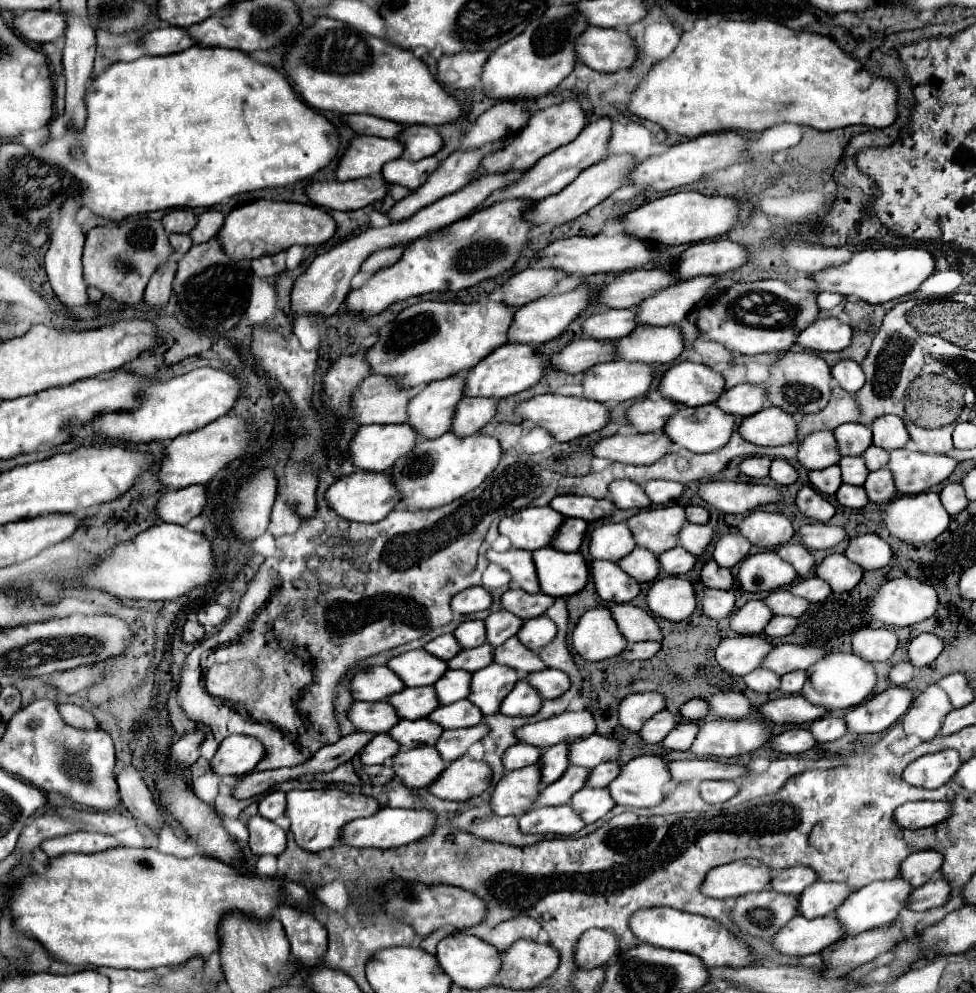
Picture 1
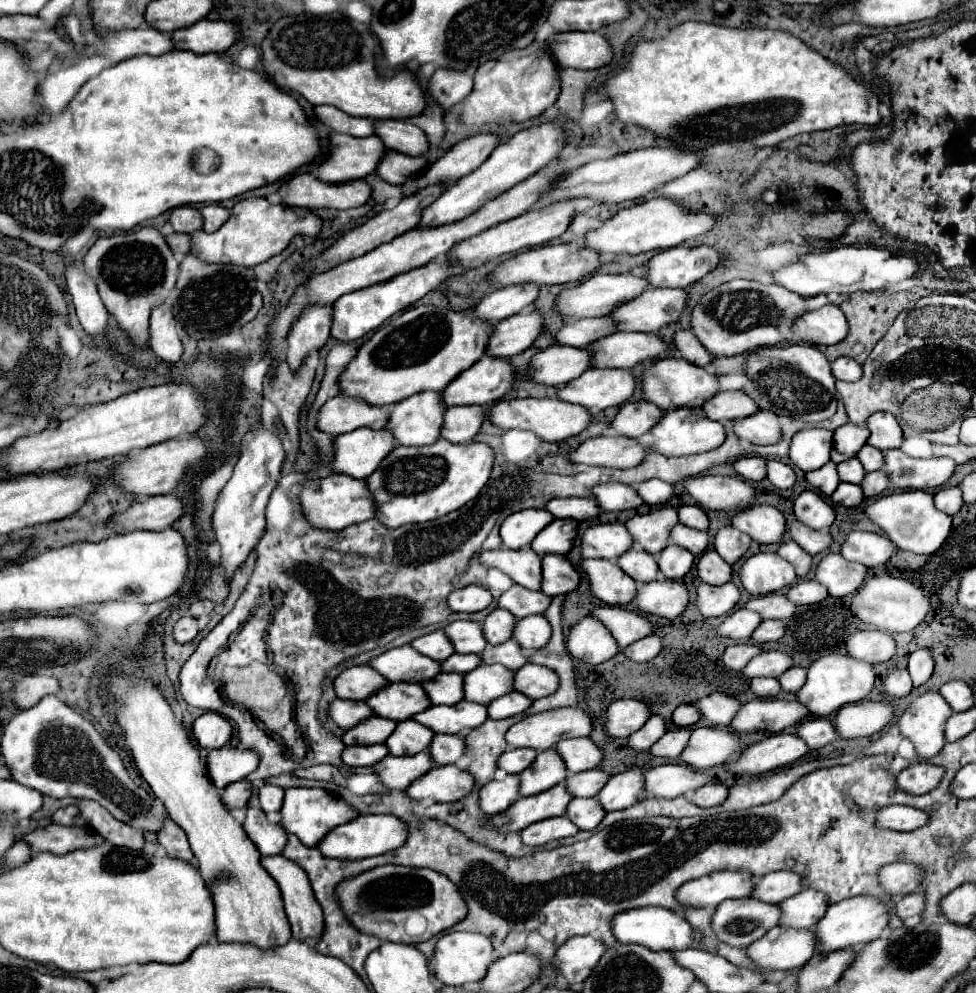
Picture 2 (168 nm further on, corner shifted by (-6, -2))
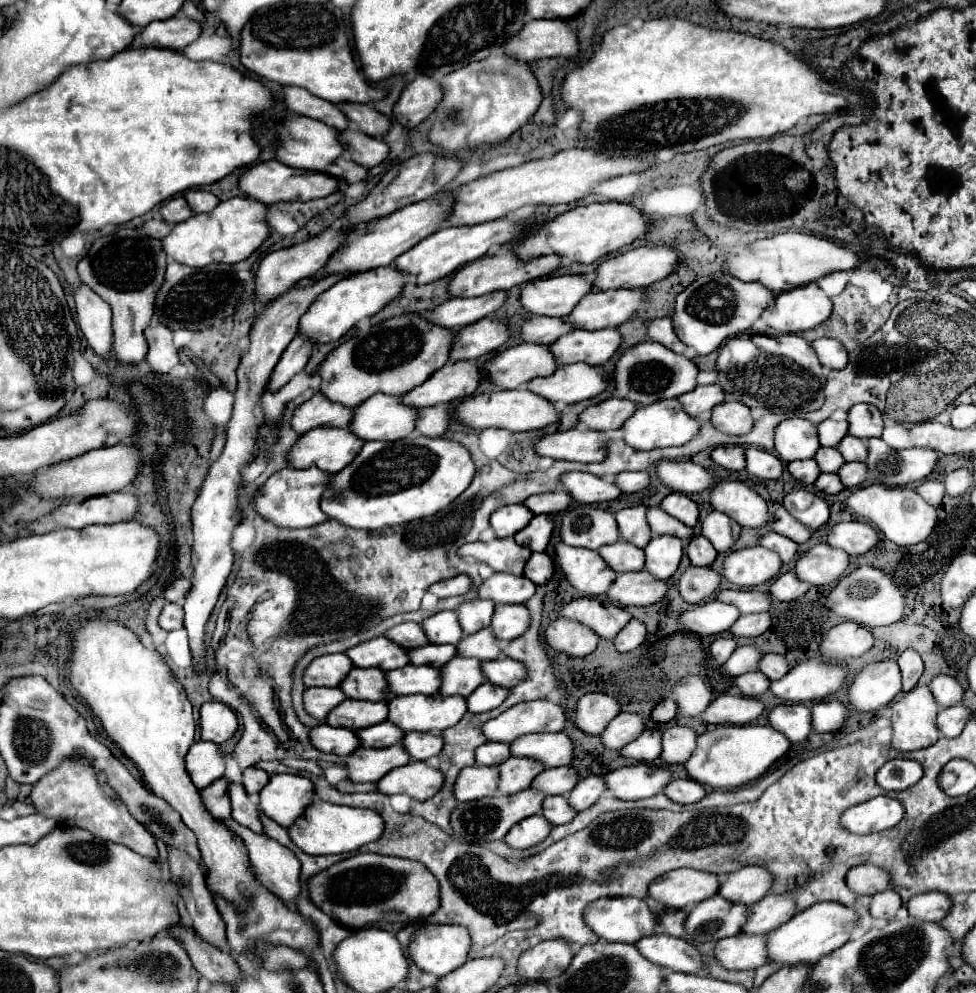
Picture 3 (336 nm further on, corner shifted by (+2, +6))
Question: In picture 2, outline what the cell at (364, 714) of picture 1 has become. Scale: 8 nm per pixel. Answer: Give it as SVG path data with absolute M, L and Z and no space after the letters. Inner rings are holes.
M333 699L329 705L329 719L341 729L351 729L365 717L371 717L371 711L365 701Z

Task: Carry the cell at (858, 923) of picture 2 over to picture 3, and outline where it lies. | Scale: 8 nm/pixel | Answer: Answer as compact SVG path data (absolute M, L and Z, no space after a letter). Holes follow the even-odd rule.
M823 901L807 907L805 911L797 913L791 921L781 925L779 929L769 933L767 949L769 957L775 963L781 963L783 967L809 963L813 965L819 961L819 957L825 957L827 953L839 949L839 945L847 943L853 935L853 931L859 925L859 913L847 905L839 905L837 901Z

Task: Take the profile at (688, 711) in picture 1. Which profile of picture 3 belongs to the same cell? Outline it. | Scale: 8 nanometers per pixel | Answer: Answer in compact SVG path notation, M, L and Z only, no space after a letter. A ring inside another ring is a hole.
M665 699L665 701L661 701L661 703L653 709L651 717L653 717L653 721L657 721L657 723L669 723L671 719L675 719L677 713L679 713L679 707L675 705L675 701L673 701L673 699Z

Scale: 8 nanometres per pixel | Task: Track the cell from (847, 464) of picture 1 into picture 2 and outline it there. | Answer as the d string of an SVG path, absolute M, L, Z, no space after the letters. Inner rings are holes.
M857 457L839 463L839 465L837 465L837 473L839 473L839 479L841 479L841 481L857 483L857 485L859 485L859 481L863 481L863 477L865 477L863 465L857 461Z

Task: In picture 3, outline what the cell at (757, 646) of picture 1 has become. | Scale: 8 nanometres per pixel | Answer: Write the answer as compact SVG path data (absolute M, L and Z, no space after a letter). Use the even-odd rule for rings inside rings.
M721 637L721 639L715 639L713 643L711 643L711 655L713 655L713 659L719 663L719 665L723 665L729 657L731 657L731 653L737 649L737 643L735 643L735 639L731 639L731 637Z

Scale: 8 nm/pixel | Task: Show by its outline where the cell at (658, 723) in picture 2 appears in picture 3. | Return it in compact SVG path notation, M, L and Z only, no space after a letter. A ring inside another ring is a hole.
M619 713L601 733L601 739L605 747L621 749L623 745L629 745L629 741L635 741L635 737L643 733L643 729L645 719L639 713Z

